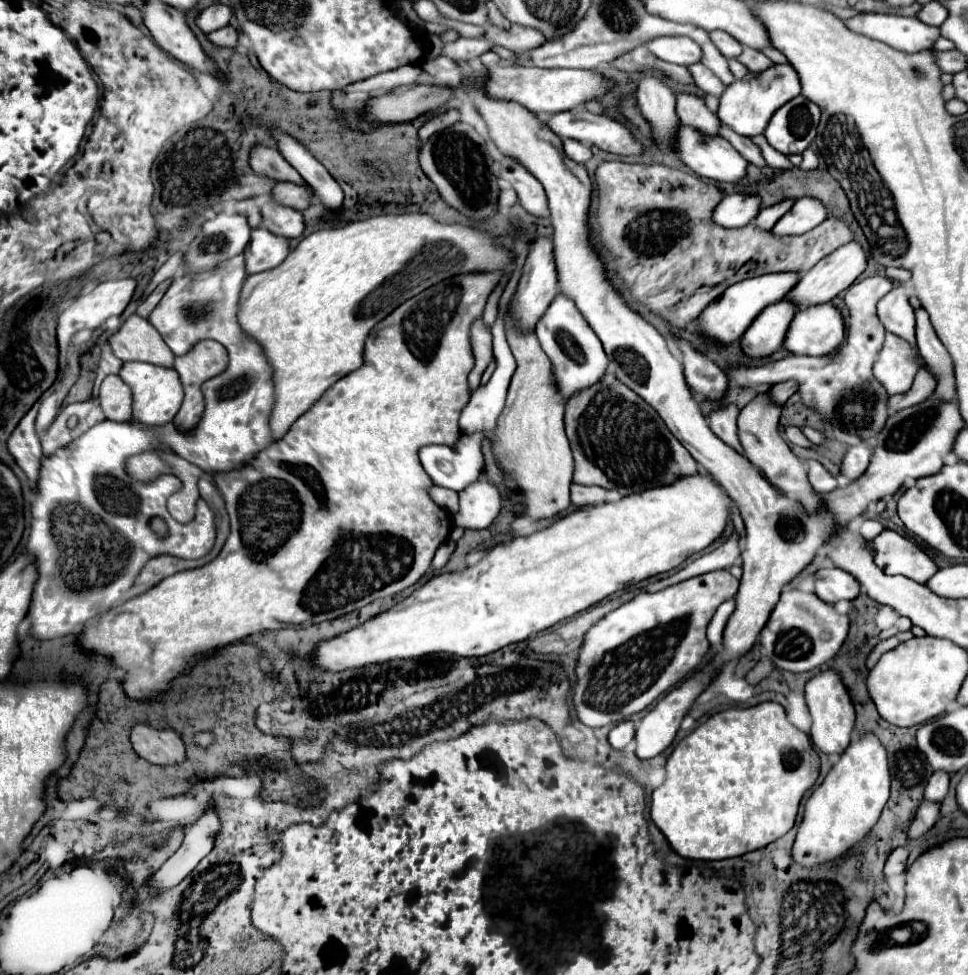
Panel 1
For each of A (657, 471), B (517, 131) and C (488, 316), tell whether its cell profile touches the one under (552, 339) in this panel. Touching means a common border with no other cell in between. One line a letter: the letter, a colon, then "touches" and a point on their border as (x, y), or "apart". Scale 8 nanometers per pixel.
A: touches (588, 388)
B: touches (589, 326)
C: apart

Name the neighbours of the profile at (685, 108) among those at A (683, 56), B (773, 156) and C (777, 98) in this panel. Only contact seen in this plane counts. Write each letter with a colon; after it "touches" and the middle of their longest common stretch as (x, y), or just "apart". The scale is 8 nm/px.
A: apart
B: apart
C: touches (718, 118)

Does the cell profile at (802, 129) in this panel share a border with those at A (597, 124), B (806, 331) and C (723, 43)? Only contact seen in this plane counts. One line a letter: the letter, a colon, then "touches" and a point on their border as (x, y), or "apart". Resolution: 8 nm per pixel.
A: apart
B: apart
C: apart

